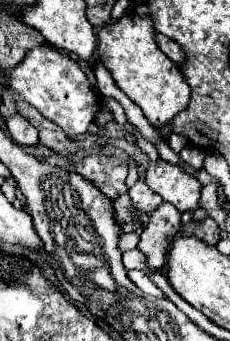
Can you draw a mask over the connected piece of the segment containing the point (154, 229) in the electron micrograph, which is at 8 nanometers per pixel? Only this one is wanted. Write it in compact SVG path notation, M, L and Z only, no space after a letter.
M161 203L149 215L149 223L139 235L137 249L145 255L149 271L161 273L165 265L165 253L173 235L181 229L181 213L171 203Z

